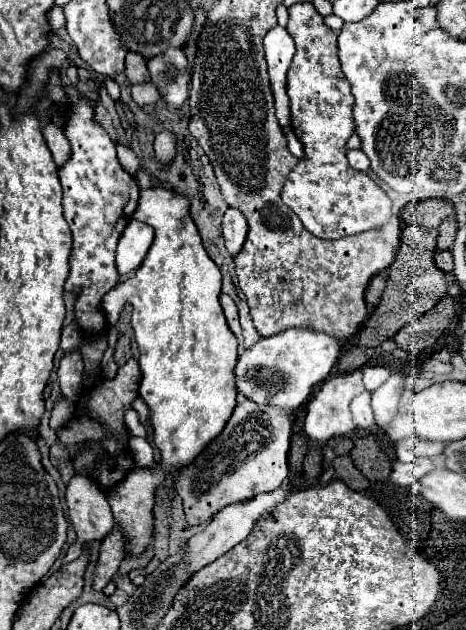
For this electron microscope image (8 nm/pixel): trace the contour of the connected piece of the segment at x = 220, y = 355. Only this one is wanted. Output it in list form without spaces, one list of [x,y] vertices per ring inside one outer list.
[[[147,188],[141,190],[139,206],[133,218],[153,226],[155,240],[137,268],[137,272],[118,284],[101,301],[107,321],[115,325],[121,310],[126,303],[133,306],[132,328],[139,347],[139,364],[141,364],[141,386],[139,396],[149,406],[149,420],[153,426],[153,440],[161,454],[157,470],[165,474],[177,474],[181,464],[189,464],[213,436],[221,434],[225,428],[225,420],[233,414],[237,404],[237,390],[233,388],[233,368],[237,366],[237,338],[227,326],[223,316],[223,308],[219,304],[221,294],[221,272],[207,256],[197,226],[189,216],[189,200],[179,196],[177,192],[163,188]]]

